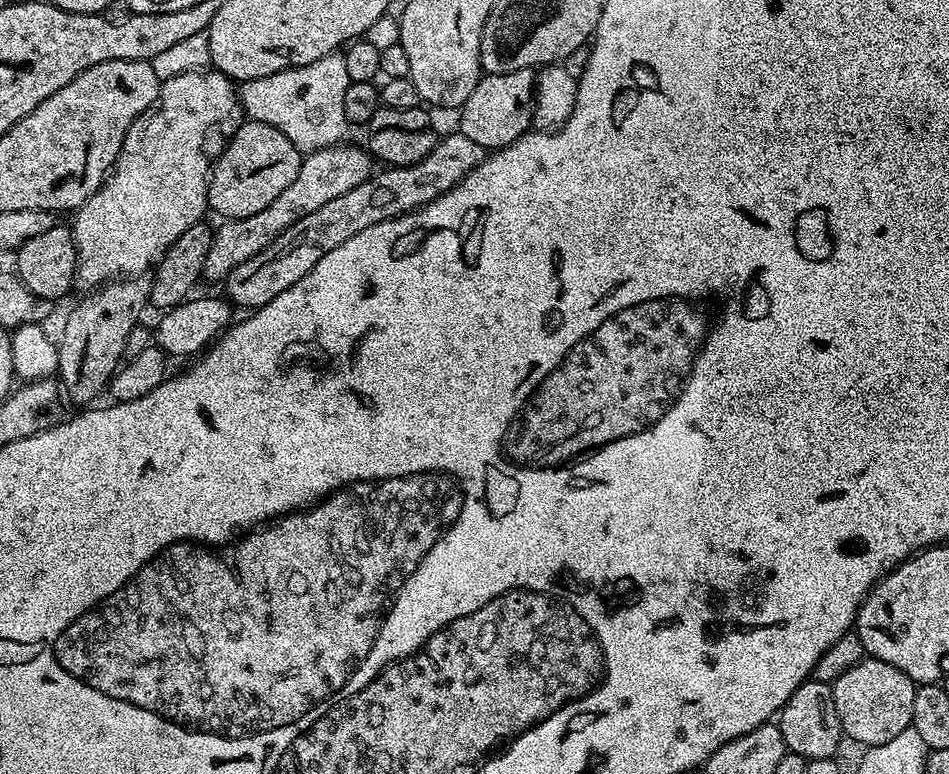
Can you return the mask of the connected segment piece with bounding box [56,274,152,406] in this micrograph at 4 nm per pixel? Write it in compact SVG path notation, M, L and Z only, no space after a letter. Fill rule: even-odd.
M140 274L135 278L117 278L95 290L87 293L85 300L80 300L68 312L64 320L64 329L60 332L60 349L56 352L56 364L60 367L59 383L62 392L80 406L88 406L99 392L103 393L108 387L108 381L116 375L117 368L125 359L126 338L130 330L134 330L136 324L141 323L144 308L149 307L148 295L150 294L151 279L147 275Z

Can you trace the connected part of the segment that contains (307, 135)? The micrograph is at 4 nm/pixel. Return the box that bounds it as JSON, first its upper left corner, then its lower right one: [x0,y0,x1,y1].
[238,54,350,154]

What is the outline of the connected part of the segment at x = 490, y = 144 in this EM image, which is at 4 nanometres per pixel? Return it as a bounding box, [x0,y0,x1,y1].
[458,68,536,150]

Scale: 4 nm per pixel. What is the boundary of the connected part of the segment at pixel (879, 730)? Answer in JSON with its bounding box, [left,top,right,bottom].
[832,658,917,746]

